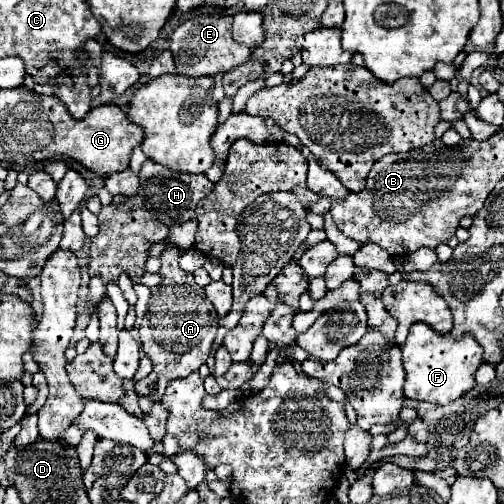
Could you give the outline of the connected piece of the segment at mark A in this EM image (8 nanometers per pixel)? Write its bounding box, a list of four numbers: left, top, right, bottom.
[136,244,220,402]

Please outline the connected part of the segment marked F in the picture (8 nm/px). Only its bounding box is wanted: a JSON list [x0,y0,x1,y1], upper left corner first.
[402,322,482,404]

